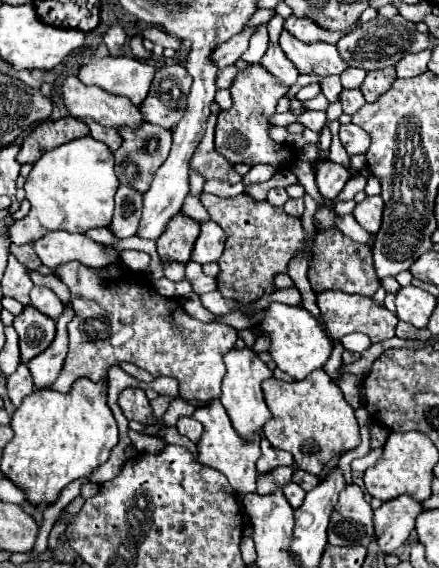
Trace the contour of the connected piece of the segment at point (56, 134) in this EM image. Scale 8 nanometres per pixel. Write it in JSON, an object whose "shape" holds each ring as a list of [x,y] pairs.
{"shape":[[[66,116],[60,120],[44,120],[22,142],[22,150],[16,156],[16,160],[20,164],[26,164],[26,162],[34,164],[44,152],[54,150],[54,148],[58,148],[74,138],[82,138],[82,136],[88,136],[88,126],[72,116]]]}

